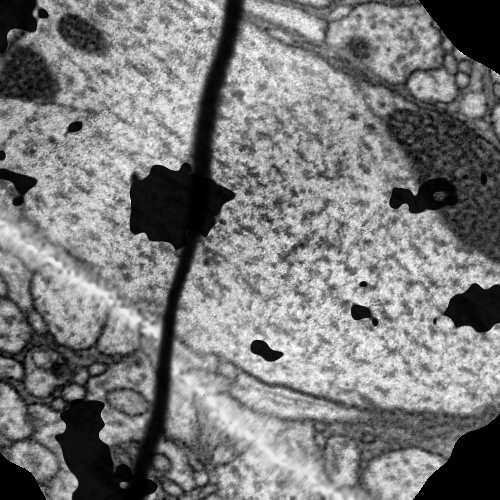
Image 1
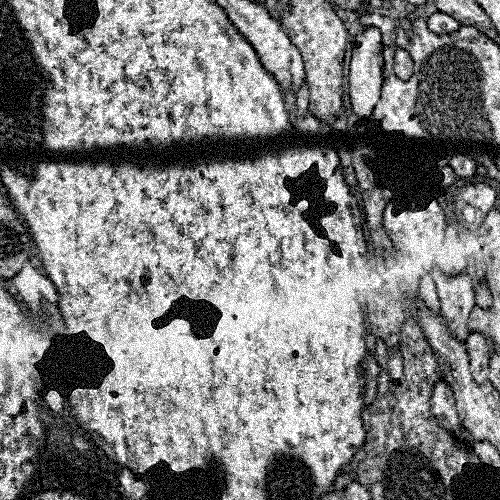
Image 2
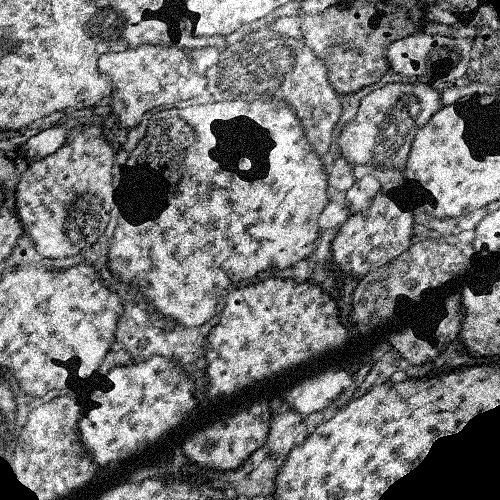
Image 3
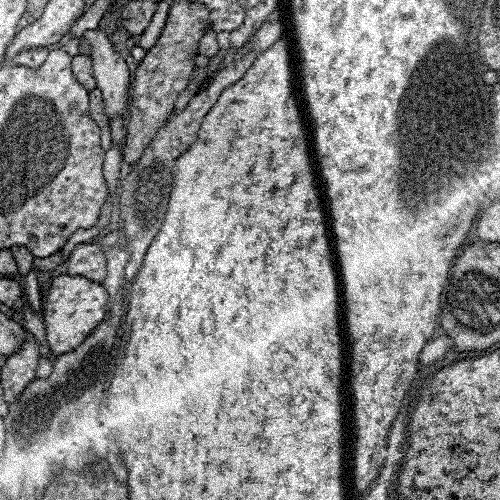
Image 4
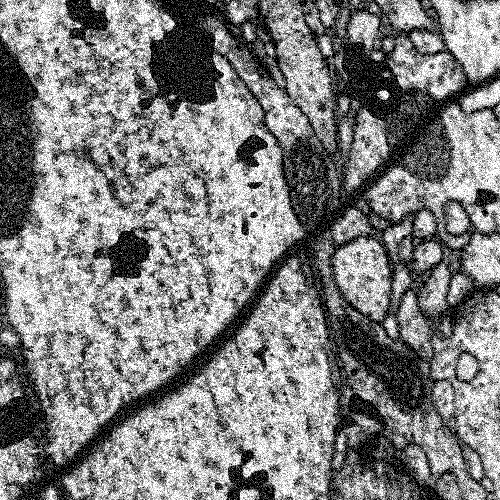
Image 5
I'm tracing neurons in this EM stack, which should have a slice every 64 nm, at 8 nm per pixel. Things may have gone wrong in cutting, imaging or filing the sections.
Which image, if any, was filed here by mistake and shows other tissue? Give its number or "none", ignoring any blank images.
3

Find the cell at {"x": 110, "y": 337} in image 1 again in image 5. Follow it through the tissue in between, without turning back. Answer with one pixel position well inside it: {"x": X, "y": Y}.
{"x": 349, "y": 222}

